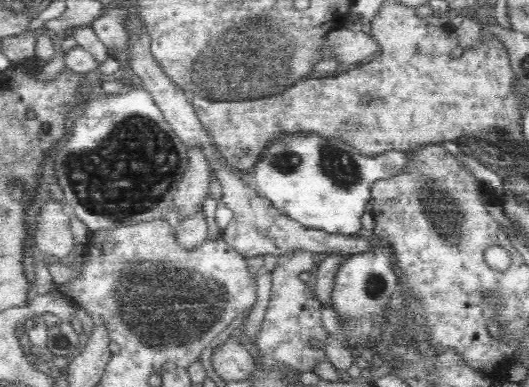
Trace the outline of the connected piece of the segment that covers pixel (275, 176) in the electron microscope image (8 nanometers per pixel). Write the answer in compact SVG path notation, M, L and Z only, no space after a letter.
M334 138L328 139L286 139L284 143L276 143L276 147L268 146L268 155L256 167L256 175L248 178L259 197L266 197L283 215L294 219L306 228L326 231L328 234L362 236L364 230L361 217L367 213L364 208L372 197L372 185L380 179L395 176L405 168L410 153L390 151L374 158L361 155L347 143L336 143Z

